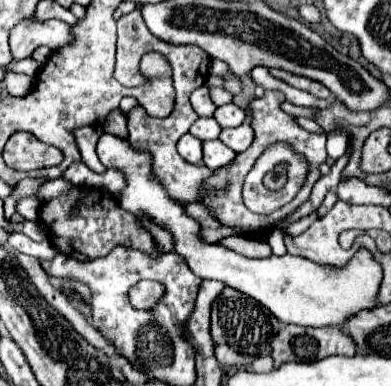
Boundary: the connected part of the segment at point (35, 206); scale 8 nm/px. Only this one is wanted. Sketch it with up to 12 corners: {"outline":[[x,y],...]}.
{"outline":[[18,200],[16,212],[26,220],[40,220],[42,202]]}

